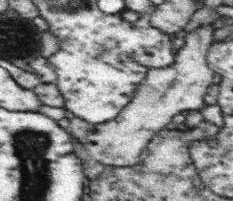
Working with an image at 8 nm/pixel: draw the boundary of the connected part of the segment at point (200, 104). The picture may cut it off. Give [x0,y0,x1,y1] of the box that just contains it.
[85,24,214,167]

